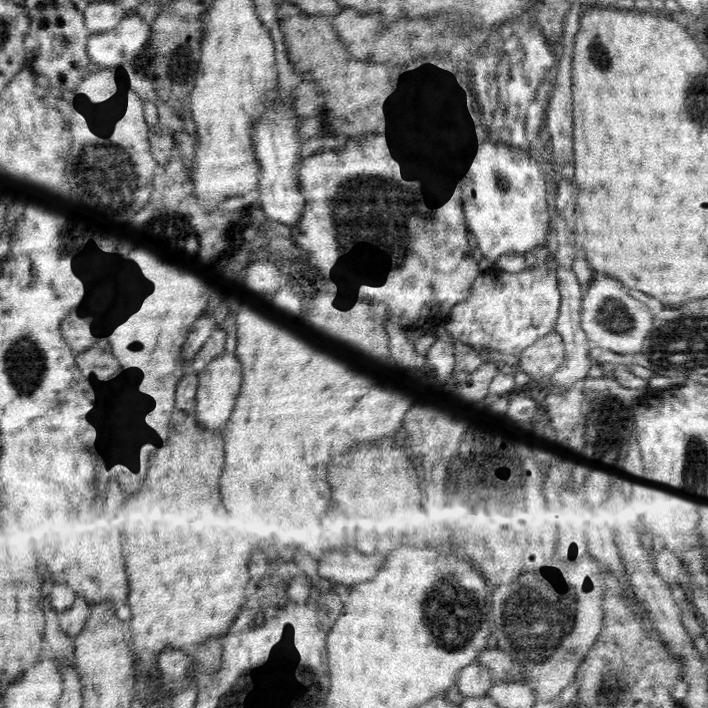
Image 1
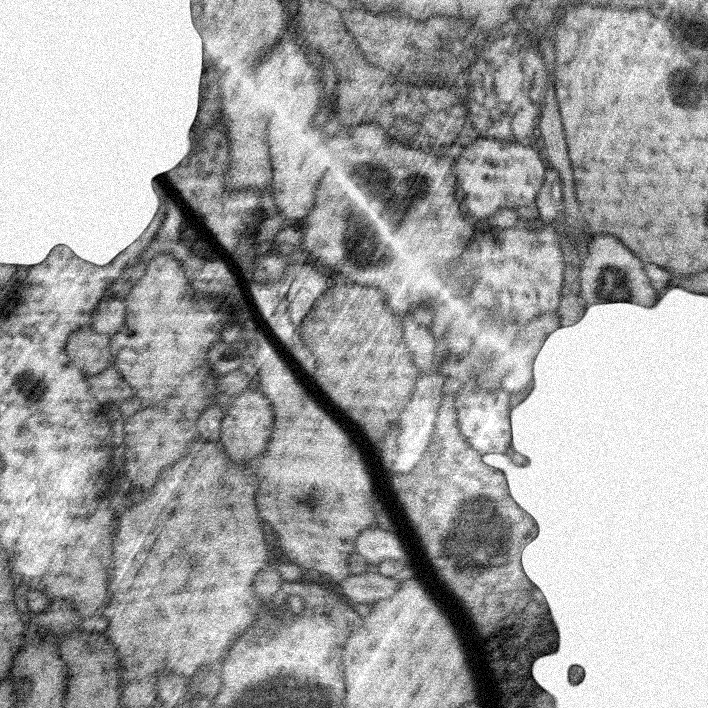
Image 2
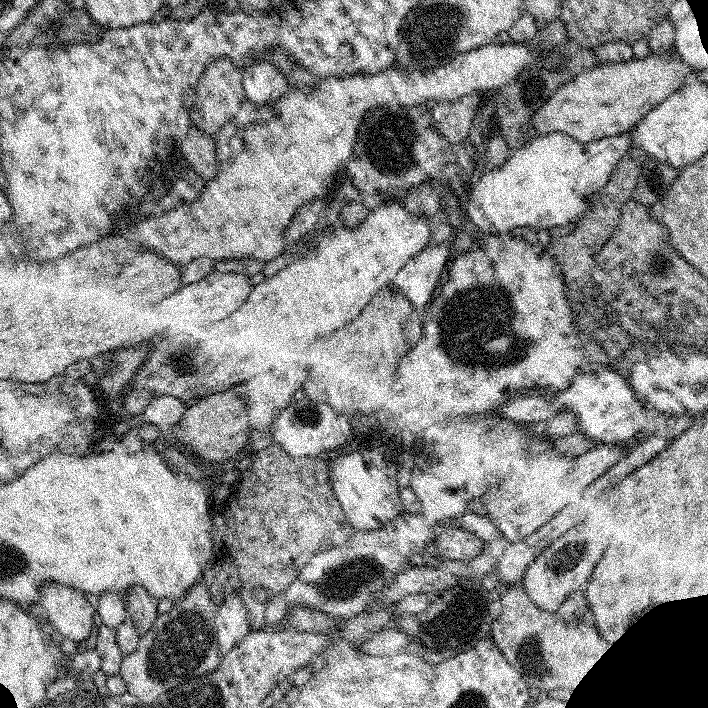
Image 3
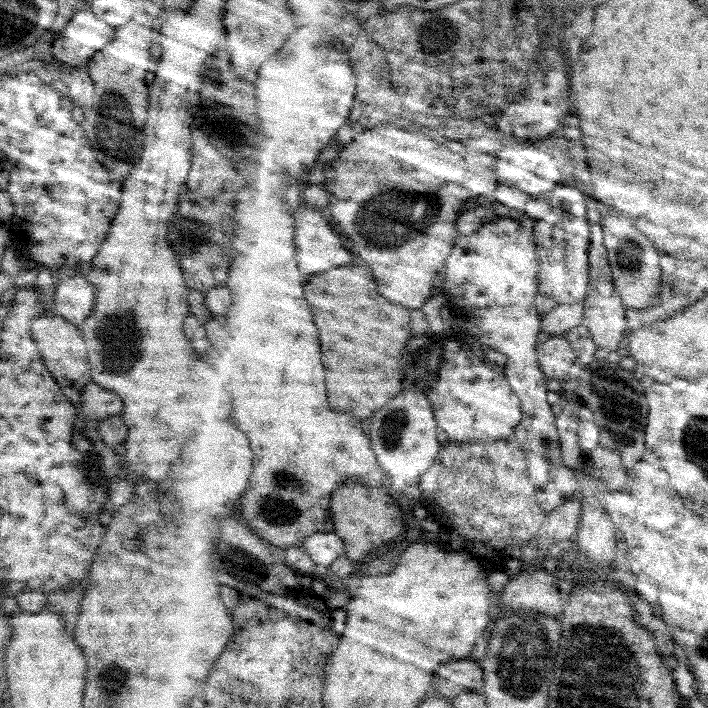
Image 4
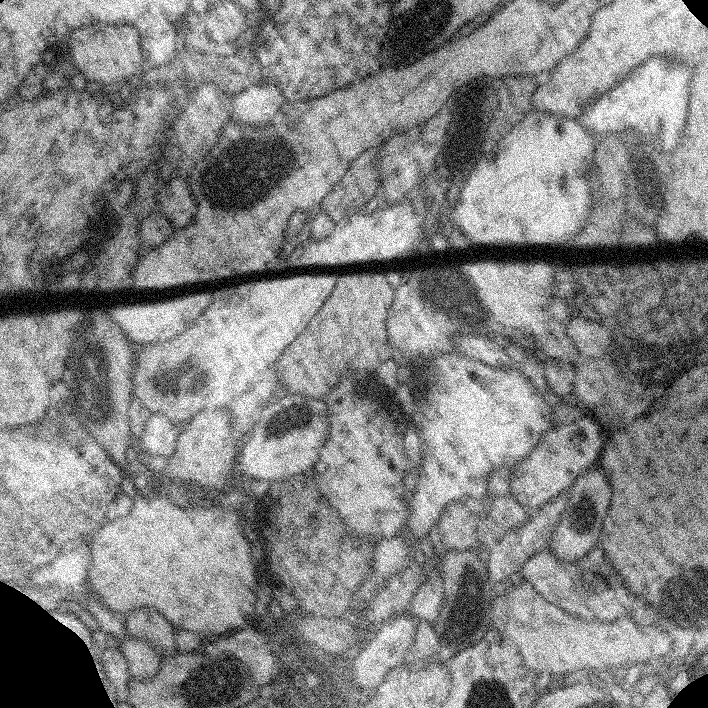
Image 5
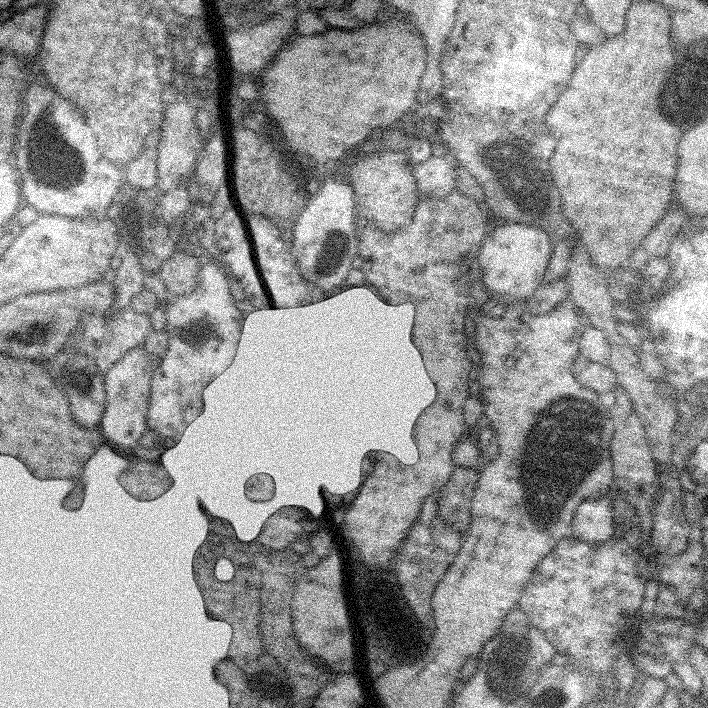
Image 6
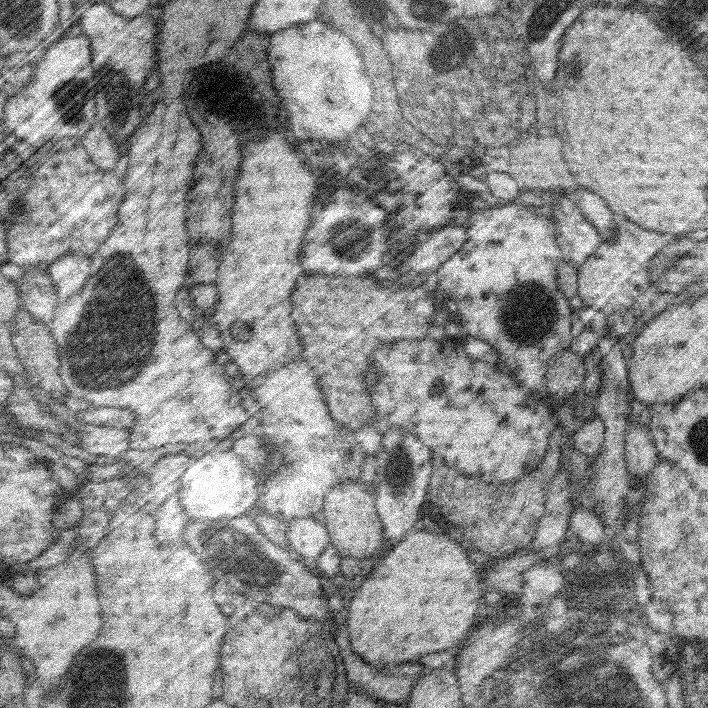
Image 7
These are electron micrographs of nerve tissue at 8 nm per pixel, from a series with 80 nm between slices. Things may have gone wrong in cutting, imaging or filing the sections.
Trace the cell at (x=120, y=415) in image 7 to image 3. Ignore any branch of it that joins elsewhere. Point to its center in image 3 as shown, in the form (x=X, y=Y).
(x=199, y=153)

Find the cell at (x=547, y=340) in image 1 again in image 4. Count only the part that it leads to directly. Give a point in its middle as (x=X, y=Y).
(x=556, y=357)

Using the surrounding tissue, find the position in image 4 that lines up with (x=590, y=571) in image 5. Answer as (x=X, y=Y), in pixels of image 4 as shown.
(x=668, y=275)

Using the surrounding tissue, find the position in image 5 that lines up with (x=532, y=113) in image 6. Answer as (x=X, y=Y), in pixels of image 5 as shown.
(x=47, y=428)

